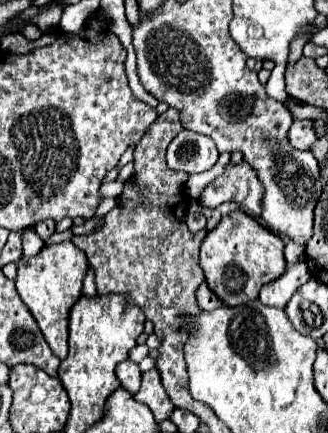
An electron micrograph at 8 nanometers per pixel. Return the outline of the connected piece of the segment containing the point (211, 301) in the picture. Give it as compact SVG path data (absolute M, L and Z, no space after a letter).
M206 282L200 284L200 288L196 292L196 298L198 298L198 304L200 304L202 310L214 310L214 308L218 308L218 304L222 304L222 300L214 296L214 292L208 288Z

